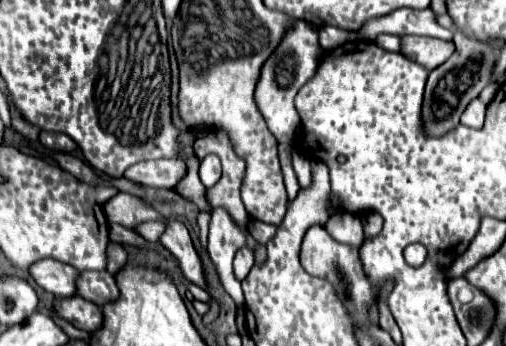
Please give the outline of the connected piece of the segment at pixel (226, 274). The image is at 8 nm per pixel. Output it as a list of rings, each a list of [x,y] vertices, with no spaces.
[[[221,208],[213,210],[211,224],[209,224],[207,250],[217,268],[217,274],[225,292],[233,298],[237,308],[243,308],[243,290],[241,290],[241,282],[233,276],[231,264],[233,264],[235,252],[241,246],[245,246],[245,232],[247,230],[241,230],[239,226],[235,226],[235,222],[225,210]]]

